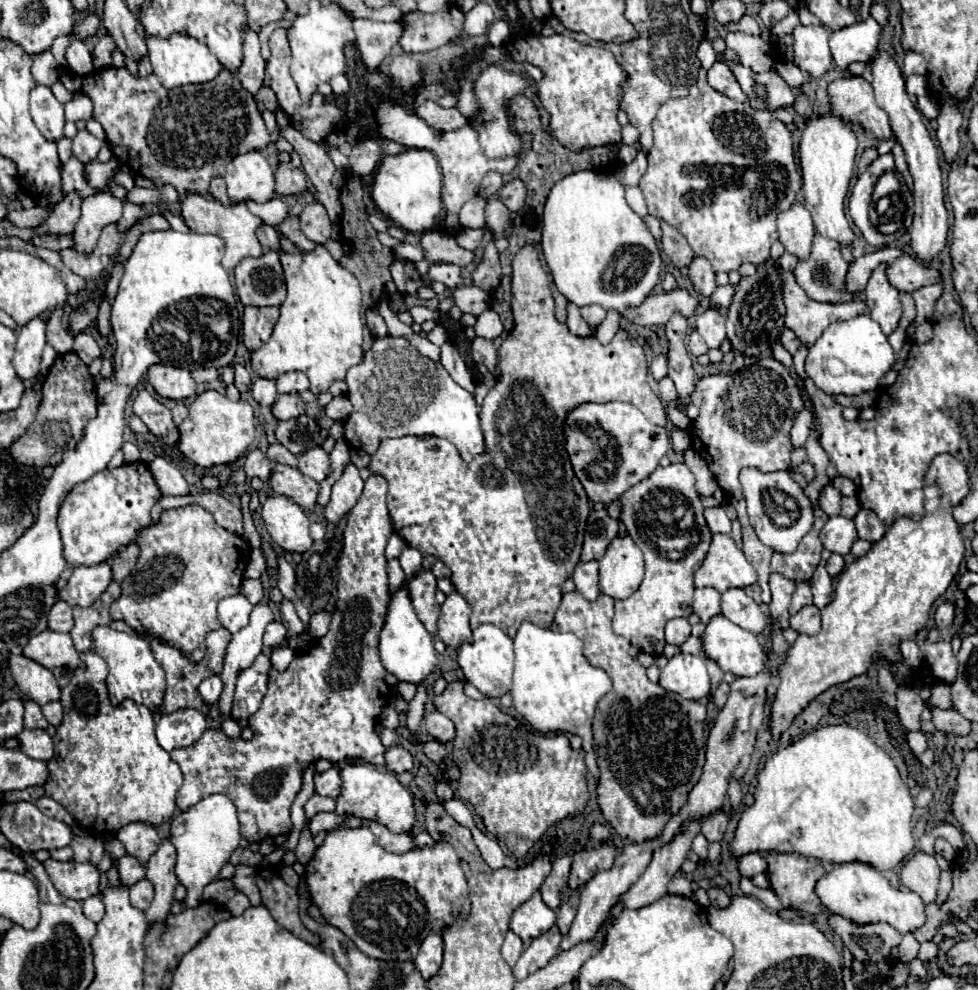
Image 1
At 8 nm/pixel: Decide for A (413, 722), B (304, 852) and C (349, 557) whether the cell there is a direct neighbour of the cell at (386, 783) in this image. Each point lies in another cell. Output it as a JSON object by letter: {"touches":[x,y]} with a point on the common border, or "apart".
{"A":"apart","B":"apart","C":{"touches":[362,761]}}

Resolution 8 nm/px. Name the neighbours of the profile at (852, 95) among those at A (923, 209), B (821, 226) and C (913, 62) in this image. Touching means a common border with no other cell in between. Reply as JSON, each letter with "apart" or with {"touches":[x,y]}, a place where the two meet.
{"A":{"touches":[882,108]},"B":{"touches":[838,117]},"C":"apart"}

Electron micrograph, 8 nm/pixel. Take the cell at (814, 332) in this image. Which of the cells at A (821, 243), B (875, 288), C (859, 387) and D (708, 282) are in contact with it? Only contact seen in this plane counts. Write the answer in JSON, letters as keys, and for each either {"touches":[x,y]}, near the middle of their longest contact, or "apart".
{"A":{"touches":[818,300]},"B":{"touches":[865,303]},"C":{"touches":[835,321]},"D":"apart"}

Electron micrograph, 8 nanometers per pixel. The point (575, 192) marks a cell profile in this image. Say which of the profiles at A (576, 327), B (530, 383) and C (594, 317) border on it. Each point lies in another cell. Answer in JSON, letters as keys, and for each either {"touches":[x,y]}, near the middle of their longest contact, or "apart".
{"A":{"touches":[575,304]},"B":{"touches":[545,267]},"C":{"touches":[595,304]}}

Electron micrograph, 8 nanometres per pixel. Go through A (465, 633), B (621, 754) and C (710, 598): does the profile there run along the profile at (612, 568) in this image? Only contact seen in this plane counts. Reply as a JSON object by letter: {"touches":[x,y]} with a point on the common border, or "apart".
{"A":"apart","B":{"touches":[607,595]},"C":"apart"}

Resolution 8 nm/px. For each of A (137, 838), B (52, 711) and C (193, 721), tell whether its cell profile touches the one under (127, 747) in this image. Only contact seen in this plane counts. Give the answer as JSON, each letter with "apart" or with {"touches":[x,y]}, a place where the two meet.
{"A":{"touches":[134,822]},"B":{"touches":[62,712]},"C":{"touches":[157,739]}}

